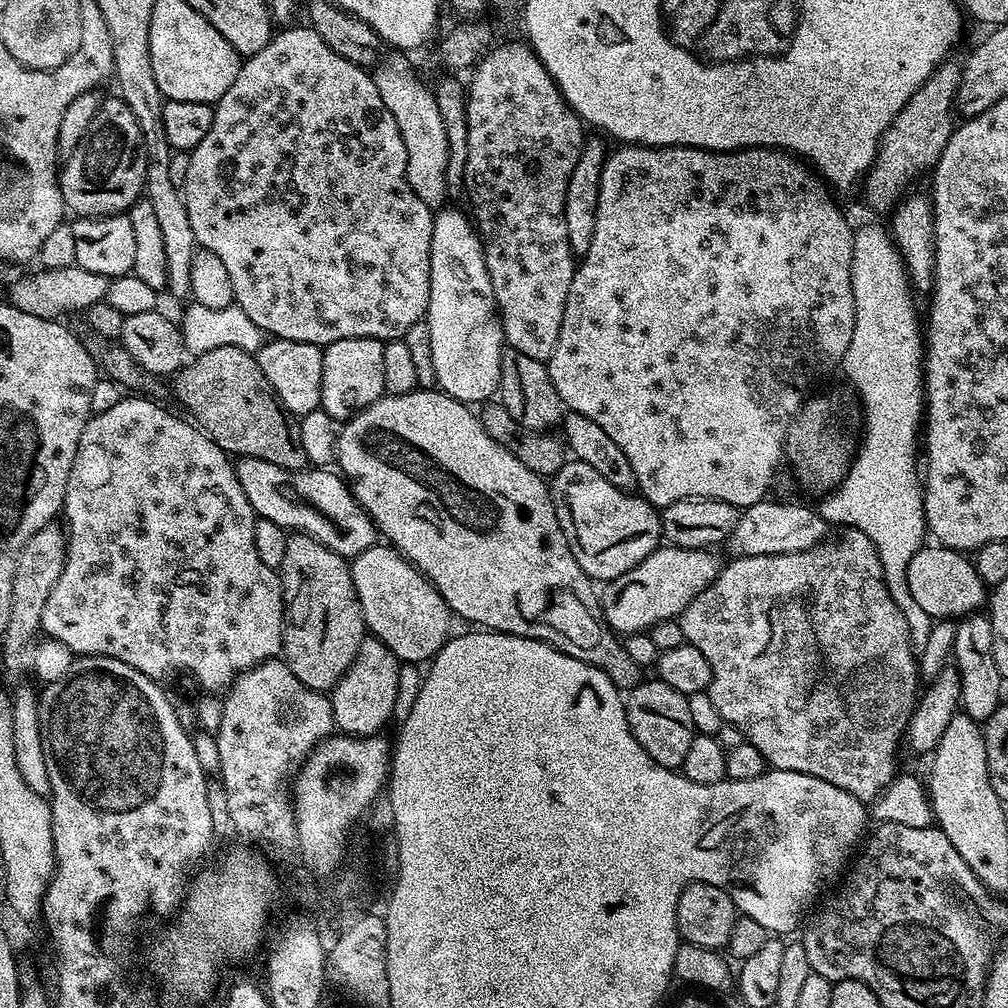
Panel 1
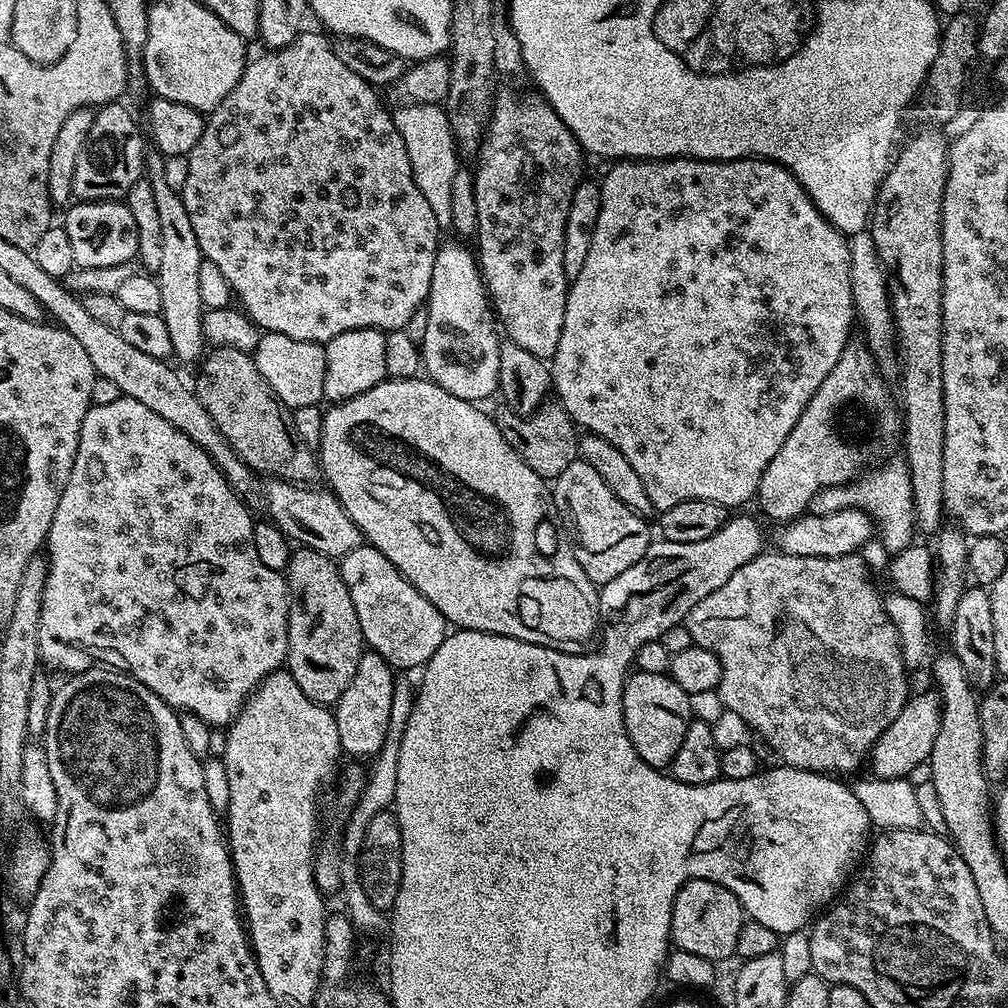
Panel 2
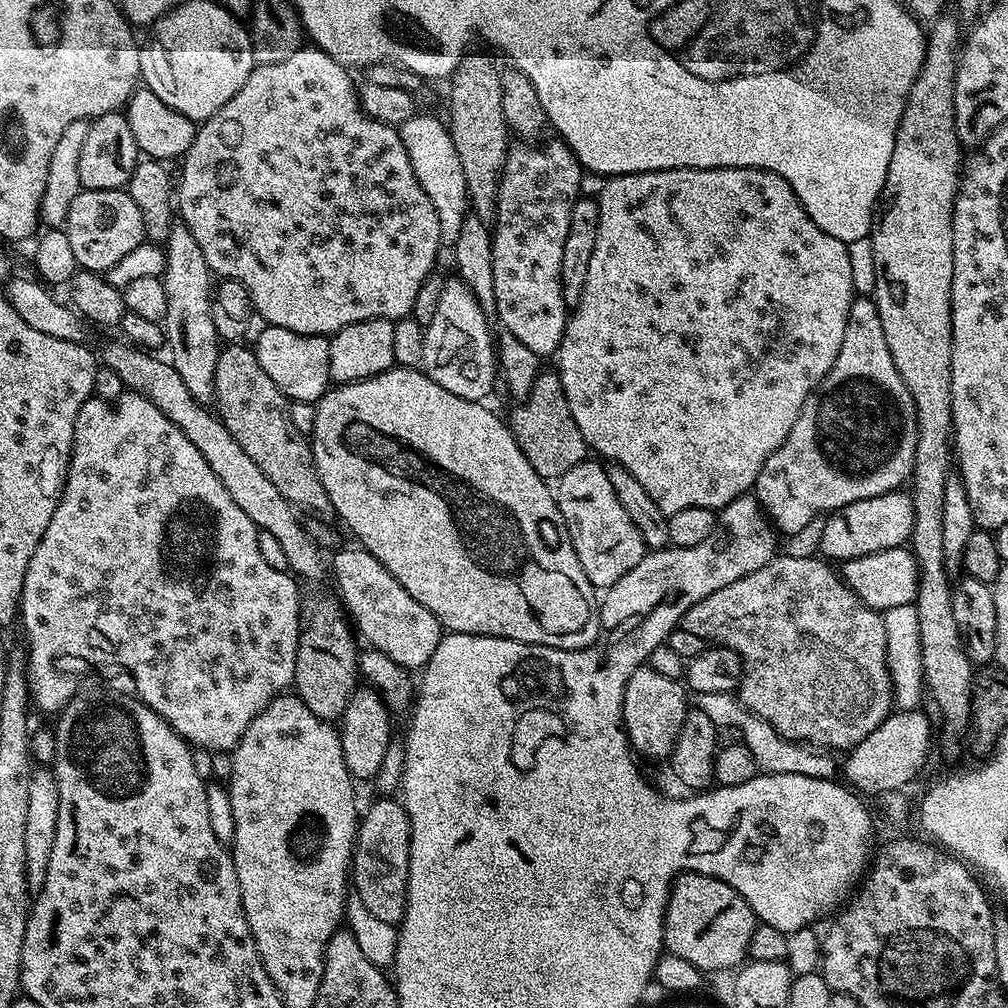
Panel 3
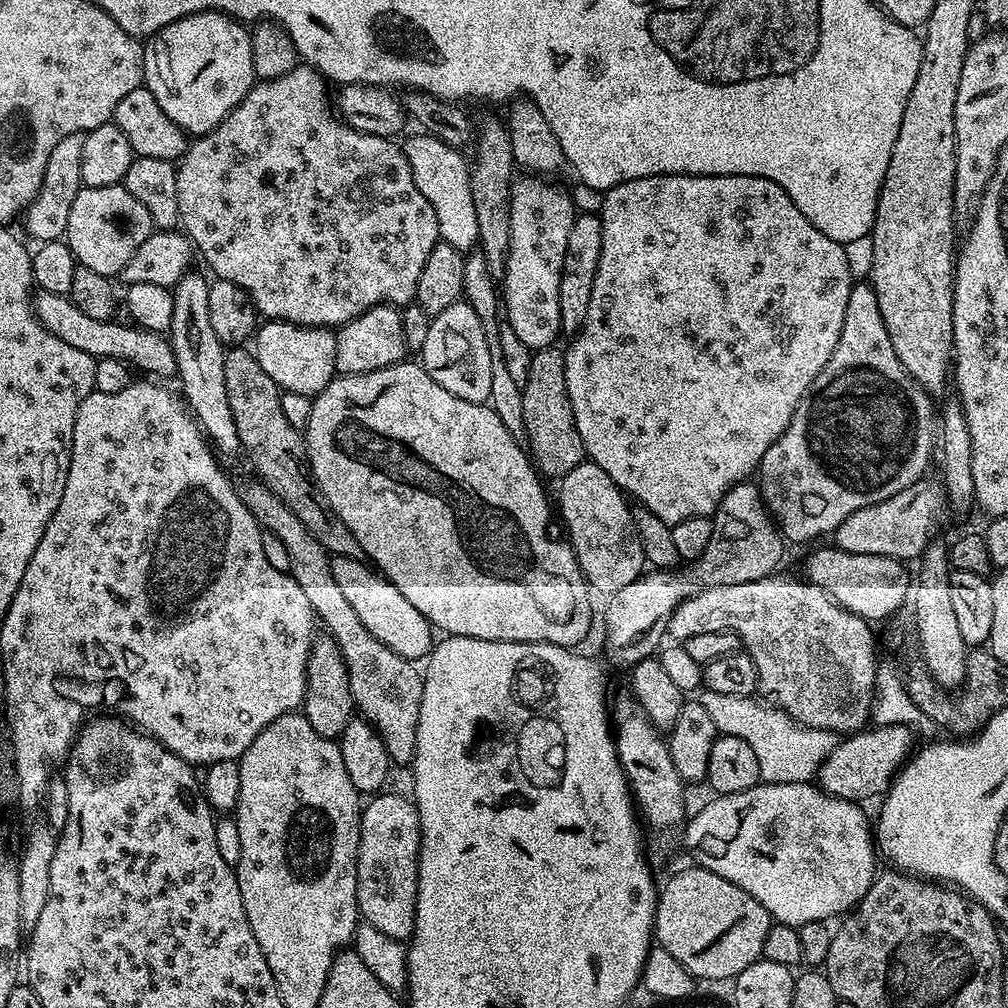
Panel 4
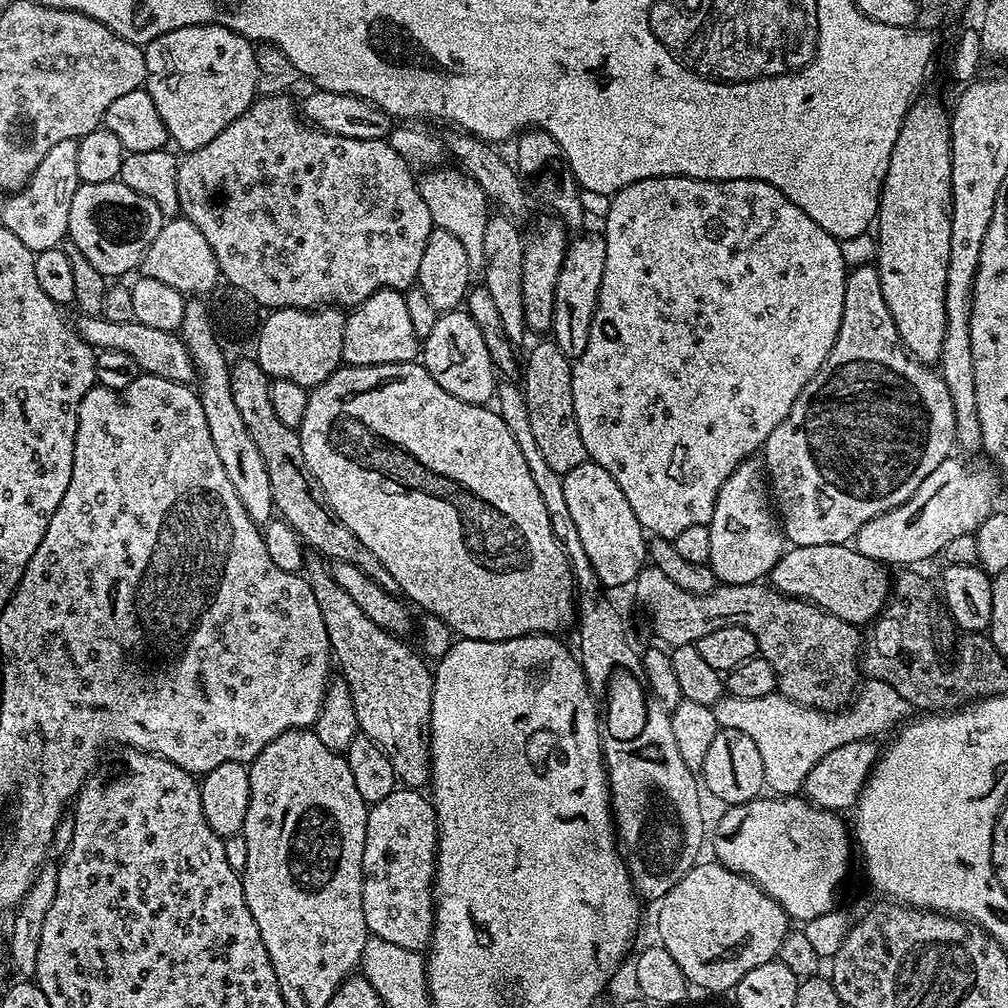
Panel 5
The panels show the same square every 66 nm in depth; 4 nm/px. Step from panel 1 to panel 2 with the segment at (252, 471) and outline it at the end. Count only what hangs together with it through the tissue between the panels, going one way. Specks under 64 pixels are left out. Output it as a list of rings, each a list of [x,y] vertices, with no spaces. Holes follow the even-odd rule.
[[[271,478],[265,479],[263,484],[264,504],[272,515],[269,516],[271,521],[284,532],[285,536],[293,541],[300,540],[296,542],[303,547],[313,548],[323,556],[339,558],[354,550],[362,542],[359,526],[352,521],[350,514],[346,514],[346,510],[331,490]]]

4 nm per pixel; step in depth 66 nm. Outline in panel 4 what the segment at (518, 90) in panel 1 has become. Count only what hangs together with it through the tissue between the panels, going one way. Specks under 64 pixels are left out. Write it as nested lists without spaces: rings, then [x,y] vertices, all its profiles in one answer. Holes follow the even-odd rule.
[[[535,174],[521,175],[521,180],[518,178],[511,181],[511,192],[509,194],[509,250],[508,256],[505,258],[505,268],[502,275],[502,308],[506,313],[508,311],[508,320],[506,316],[507,327],[514,330],[514,334],[518,334],[518,342],[522,342],[530,350],[547,350],[557,343],[556,339],[562,336],[562,329],[560,327],[560,307],[558,306],[558,286],[562,282],[562,261],[566,259],[566,242],[570,238],[570,230],[574,226],[576,217],[578,215],[578,208],[572,205],[572,200],[564,192],[559,192],[554,185],[548,184],[547,179],[541,178]]]

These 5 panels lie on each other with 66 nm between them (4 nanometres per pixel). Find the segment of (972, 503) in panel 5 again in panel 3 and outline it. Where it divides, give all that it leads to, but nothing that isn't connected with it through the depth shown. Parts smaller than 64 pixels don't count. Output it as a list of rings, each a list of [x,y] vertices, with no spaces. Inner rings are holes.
[[[897,490],[878,498],[850,502],[850,506],[842,506],[825,520],[828,521],[820,528],[819,555],[832,562],[843,562],[882,550],[905,547],[911,541],[914,530],[914,506],[907,491]]]

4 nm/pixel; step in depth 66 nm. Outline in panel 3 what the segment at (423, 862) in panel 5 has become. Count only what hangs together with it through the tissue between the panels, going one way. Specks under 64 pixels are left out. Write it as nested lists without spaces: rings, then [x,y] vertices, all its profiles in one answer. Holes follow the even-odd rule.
[[[376,800],[368,809],[363,809],[356,825],[356,846],[352,849],[352,867],[350,880],[358,898],[362,898],[362,906],[376,915],[381,922],[399,925],[404,917],[406,906],[406,886],[408,885],[408,867],[410,866],[410,818],[406,814],[403,803],[396,800]]]

